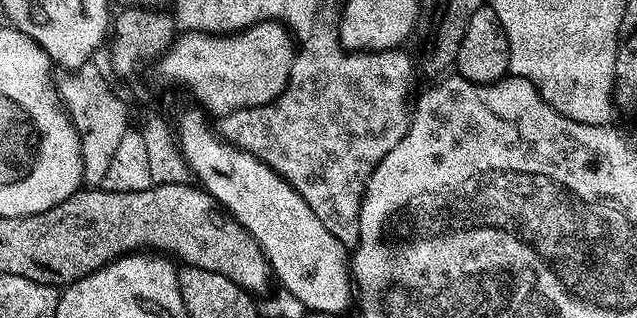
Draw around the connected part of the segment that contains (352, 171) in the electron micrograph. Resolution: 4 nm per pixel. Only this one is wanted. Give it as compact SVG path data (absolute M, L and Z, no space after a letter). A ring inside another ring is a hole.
M321 27L301 40L290 66L286 88L272 102L223 115L217 120L216 129L227 142L252 153L287 179L292 189L308 201L308 209L320 217L324 229L343 245L350 245L356 239L352 224L358 218L358 206L370 175L378 162L396 149L410 127L408 103L406 107L410 59L402 49L345 53L336 38L335 28Z

